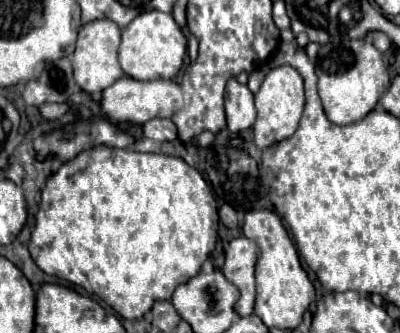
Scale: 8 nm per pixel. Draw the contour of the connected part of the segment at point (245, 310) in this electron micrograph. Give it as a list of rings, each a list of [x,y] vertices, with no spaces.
[[[246,236],[234,238],[226,250],[226,262],[222,266],[222,272],[240,290],[240,300],[234,306],[236,314],[240,316],[250,316],[254,312],[256,258],[258,258],[258,246]]]

